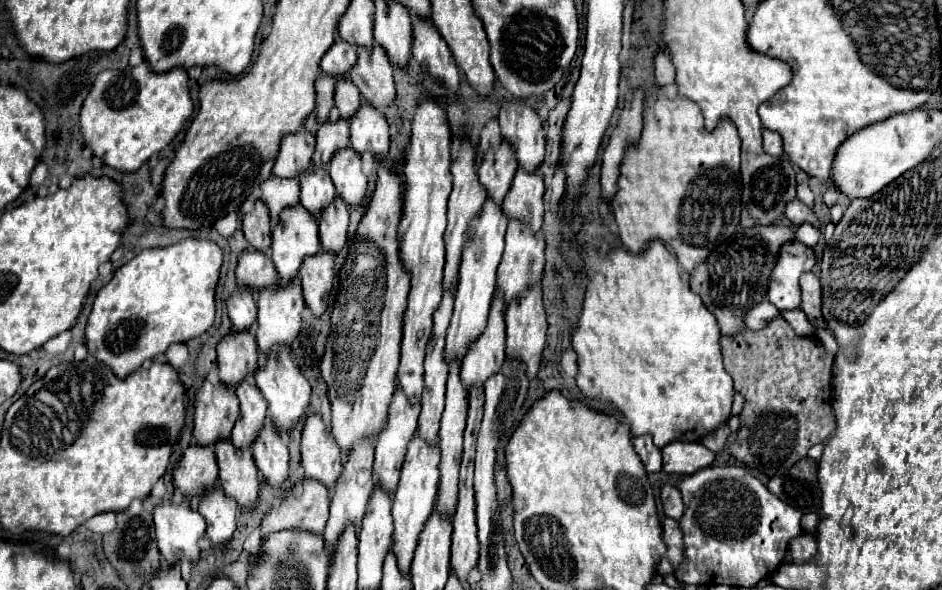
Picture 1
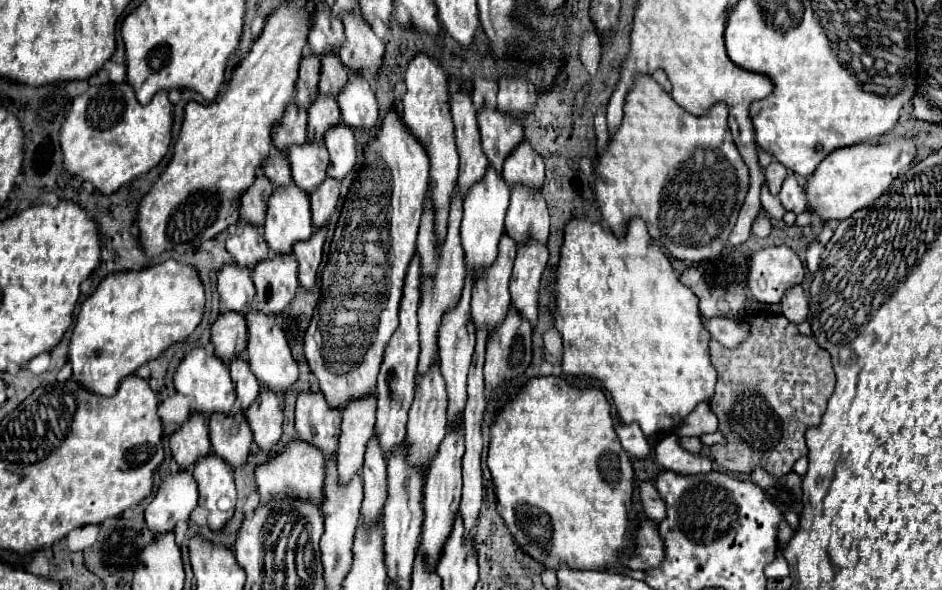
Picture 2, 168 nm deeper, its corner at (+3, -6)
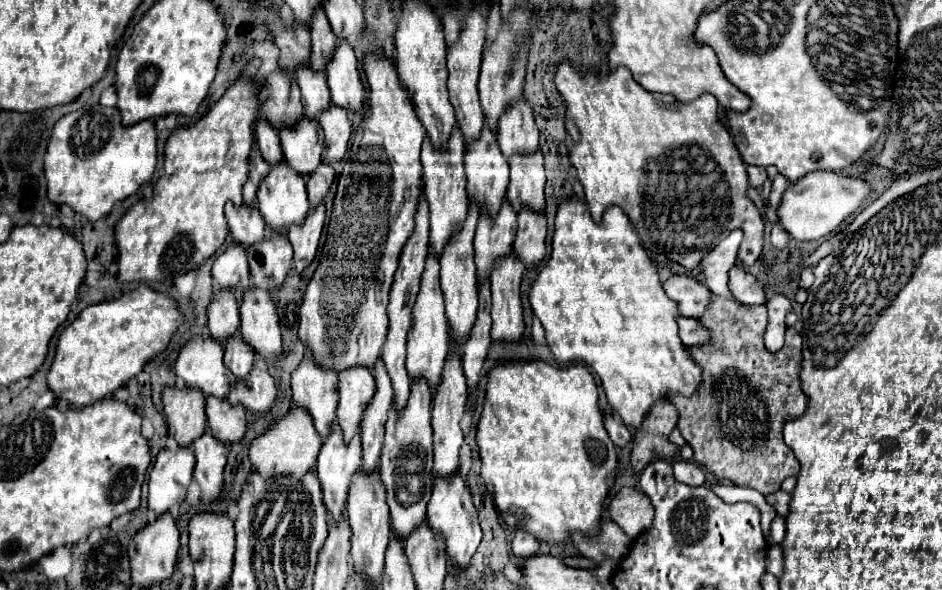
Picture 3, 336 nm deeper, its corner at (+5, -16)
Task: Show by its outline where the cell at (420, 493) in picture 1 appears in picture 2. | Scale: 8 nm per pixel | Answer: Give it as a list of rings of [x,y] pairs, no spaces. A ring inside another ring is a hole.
[[[437,358],[437,362],[433,362],[433,370],[425,374],[419,372],[415,374],[415,398],[409,408],[409,422],[407,422],[407,440],[411,442],[409,462],[423,466],[423,474],[427,472],[427,466],[435,456],[445,434],[447,434],[447,388]]]

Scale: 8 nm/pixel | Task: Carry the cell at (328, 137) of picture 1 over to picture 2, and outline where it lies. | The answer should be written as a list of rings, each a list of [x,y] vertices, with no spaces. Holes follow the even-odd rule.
[[[315,96],[315,102],[309,106],[309,122],[307,122],[307,138],[309,140],[321,140],[325,132],[339,124],[341,112],[337,106],[337,100],[333,96]]]

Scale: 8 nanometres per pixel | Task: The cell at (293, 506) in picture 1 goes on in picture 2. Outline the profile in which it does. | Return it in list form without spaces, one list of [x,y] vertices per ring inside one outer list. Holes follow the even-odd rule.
[[[293,438],[281,452],[271,456],[263,464],[257,464],[255,480],[257,480],[257,490],[261,494],[261,502],[269,502],[273,494],[279,494],[289,498],[305,498],[315,504],[321,504],[323,502],[323,464],[325,464],[325,454],[321,454],[317,446],[309,446],[307,442],[299,442],[299,438]]]

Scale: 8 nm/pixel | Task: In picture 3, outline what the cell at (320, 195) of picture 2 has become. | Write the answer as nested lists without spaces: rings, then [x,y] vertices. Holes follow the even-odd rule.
[[[319,166],[319,172],[315,172],[315,176],[311,176],[307,180],[307,192],[309,192],[309,204],[311,204],[311,210],[315,210],[319,204],[323,204],[331,184],[335,180],[335,172],[333,168],[327,168],[327,166]]]

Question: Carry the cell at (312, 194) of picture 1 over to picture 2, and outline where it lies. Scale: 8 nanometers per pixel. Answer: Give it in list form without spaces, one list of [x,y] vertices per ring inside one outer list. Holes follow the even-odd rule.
[[[305,142],[301,146],[291,146],[287,154],[297,186],[311,192],[325,180],[329,154],[323,142]]]

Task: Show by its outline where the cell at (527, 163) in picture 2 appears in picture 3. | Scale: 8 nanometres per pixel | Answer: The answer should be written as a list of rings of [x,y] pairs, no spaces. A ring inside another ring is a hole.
[[[521,98],[511,104],[511,112],[499,120],[499,148],[503,156],[509,160],[515,154],[529,156],[539,148],[539,130],[533,122],[531,106]]]

